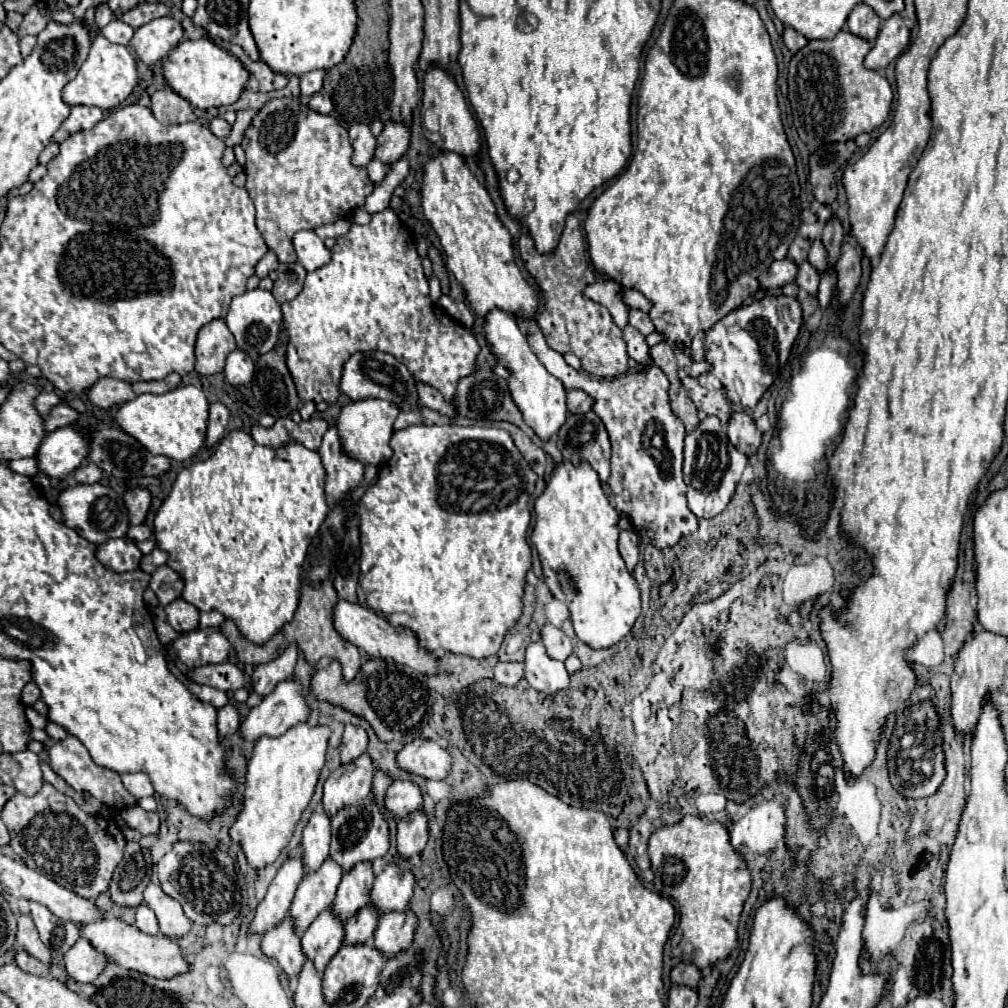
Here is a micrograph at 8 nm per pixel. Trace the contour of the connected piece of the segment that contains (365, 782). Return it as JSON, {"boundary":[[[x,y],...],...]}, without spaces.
{"boundary":[[[369,753],[359,755],[353,763],[337,767],[325,781],[323,805],[329,815],[335,815],[345,805],[361,805],[371,793],[375,763]]]}

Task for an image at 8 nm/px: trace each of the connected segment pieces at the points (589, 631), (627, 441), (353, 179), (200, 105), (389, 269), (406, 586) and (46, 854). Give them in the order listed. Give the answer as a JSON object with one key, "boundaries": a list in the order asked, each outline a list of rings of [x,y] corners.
{"boundaries":[[[[569,461],[557,465],[551,473],[547,489],[535,501],[535,527],[531,541],[539,553],[543,567],[543,581],[551,589],[553,597],[567,603],[571,611],[571,621],[577,637],[591,649],[607,649],[617,645],[625,635],[631,633],[635,619],[641,613],[641,591],[635,577],[627,571],[625,561],[619,555],[619,515],[613,509],[609,497],[605,495],[599,475],[591,465],[581,463],[579,467]]],[[[519,321],[519,327],[527,335],[529,345],[535,351],[535,355],[539,357],[539,361],[547,367],[547,371],[551,375],[555,375],[565,385],[565,389],[581,389],[581,391],[585,391],[587,395],[591,395],[595,399],[593,411],[605,423],[605,427],[609,431],[609,439],[611,439],[611,449],[613,449],[613,455],[611,455],[611,477],[609,477],[613,503],[615,503],[615,507],[619,511],[623,511],[623,513],[627,513],[631,517],[633,529],[641,535],[641,539],[643,541],[651,541],[655,547],[663,549],[663,547],[675,545],[681,537],[697,531],[697,517],[687,507],[685,483],[683,483],[683,473],[681,473],[685,429],[683,429],[683,423],[671,413],[669,397],[667,397],[669,381],[667,381],[665,373],[657,365],[647,365],[647,371],[637,369],[637,371],[631,371],[629,375],[621,375],[621,377],[613,377],[613,379],[591,377],[587,373],[571,369],[565,363],[563,355],[559,355],[553,349],[549,349],[547,343],[545,343],[543,333],[541,333],[541,329],[539,329],[539,325],[535,321]]],[[[301,97],[269,99],[253,117],[251,125],[259,133],[245,131],[241,147],[247,155],[245,187],[257,209],[257,229],[261,231],[267,247],[275,251],[279,263],[297,263],[293,235],[301,229],[317,229],[335,223],[339,217],[349,217],[353,209],[365,205],[365,199],[375,189],[375,183],[369,179],[365,167],[353,167],[353,147],[349,143],[347,129],[333,115],[317,115],[317,111],[309,111]]],[[[197,39],[197,41],[183,41],[179,43],[167,57],[163,65],[163,75],[169,87],[185,97],[193,107],[197,109],[209,109],[209,107],[223,107],[233,105],[241,93],[245,91],[251,73],[243,67],[243,63],[229,51],[217,47],[209,39]]],[[[387,207],[375,213],[369,225],[351,225],[351,231],[333,245],[329,265],[307,273],[303,291],[281,305],[283,321],[289,331],[287,367],[297,385],[301,401],[335,403],[339,397],[341,367],[355,351],[385,351],[401,361],[417,381],[423,381],[441,391],[445,399],[453,399],[459,379],[475,369],[479,343],[471,329],[457,323],[443,307],[435,307],[429,297],[429,283],[415,247],[415,239],[401,223],[397,211]]],[[[455,423],[443,425],[411,425],[401,431],[395,431],[395,439],[391,439],[393,457],[387,461],[385,469],[379,469],[379,479],[359,501],[359,531],[361,531],[361,575],[357,589],[358,603],[383,615],[391,625],[403,625],[417,633],[421,645],[427,651],[445,649],[451,653],[463,653],[469,657],[491,657],[497,653],[507,629],[515,625],[519,619],[523,605],[523,587],[525,575],[531,569],[531,549],[527,545],[527,527],[531,521],[529,513],[529,497],[535,491],[537,475],[523,459],[519,449],[515,447],[511,435],[503,429],[495,427],[461,427]]],[[[43,783],[41,791],[33,797],[15,793],[3,807],[1,819],[11,833],[11,847],[27,863],[27,867],[37,869],[43,875],[49,875],[49,879],[53,879],[55,883],[67,887],[69,891],[85,899],[97,899],[101,893],[109,889],[109,881],[113,877],[115,867],[123,859],[123,849],[125,849],[125,835],[113,821],[105,821],[103,817],[85,813],[71,797],[59,793],[49,783]]]]}

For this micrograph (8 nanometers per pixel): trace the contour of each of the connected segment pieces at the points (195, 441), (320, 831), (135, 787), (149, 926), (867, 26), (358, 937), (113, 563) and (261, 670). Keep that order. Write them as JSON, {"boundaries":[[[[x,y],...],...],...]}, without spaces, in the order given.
{"boundaries":[[[[183,385],[161,395],[139,395],[133,401],[121,405],[115,421],[117,425],[135,437],[149,453],[165,455],[175,461],[191,459],[205,443],[207,433],[207,397],[195,385]]],[[[323,809],[315,811],[303,829],[303,861],[307,871],[315,871],[329,857],[331,843],[331,817]]],[[[125,773],[121,775],[121,781],[125,785],[125,789],[135,795],[137,799],[143,799],[143,797],[151,797],[155,791],[153,791],[153,785],[149,781],[149,777],[145,773]]],[[[143,903],[137,907],[137,921],[135,925],[143,931],[143,933],[149,933],[149,935],[157,935],[159,933],[159,927],[157,927],[157,917],[153,915],[153,911]]],[[[859,3],[847,19],[847,29],[867,39],[869,43],[873,43],[873,39],[877,37],[879,27],[881,27],[881,17],[871,7],[865,7],[865,3]]],[[[365,905],[361,907],[361,911],[357,911],[357,915],[353,915],[351,919],[347,919],[345,923],[345,945],[355,945],[355,943],[365,943],[373,939],[373,933],[377,929],[377,911],[373,911],[373,907]]],[[[125,537],[109,539],[109,543],[97,545],[95,555],[97,555],[99,563],[105,569],[117,571],[117,573],[139,569],[139,561],[143,557],[143,553],[139,551],[137,543],[133,543],[133,541],[125,539]]],[[[289,645],[277,659],[257,665],[253,675],[251,675],[251,683],[253,683],[253,691],[259,695],[269,695],[275,685],[283,679],[287,679],[289,675],[293,675],[295,663],[297,663],[297,655],[299,655],[299,647],[297,645]]]]}

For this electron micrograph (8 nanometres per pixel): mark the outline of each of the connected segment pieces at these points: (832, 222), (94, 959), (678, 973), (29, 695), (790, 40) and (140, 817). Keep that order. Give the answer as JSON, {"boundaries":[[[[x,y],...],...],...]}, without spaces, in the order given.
{"boundaries":[[[[829,219],[829,221],[825,223],[821,241],[823,241],[823,245],[827,247],[829,265],[835,265],[835,261],[837,261],[837,257],[839,257],[839,247],[841,247],[841,241],[843,241],[843,225],[841,225],[839,219]]],[[[81,937],[63,957],[67,973],[71,979],[75,979],[77,983],[93,983],[97,979],[97,975],[105,969],[107,965],[107,957],[101,955],[91,943],[89,939]]],[[[679,963],[671,971],[671,981],[673,983],[679,983],[679,985],[697,987],[699,981],[701,981],[701,971],[693,963]]],[[[31,681],[31,683],[27,683],[27,685],[23,687],[21,701],[23,701],[25,705],[33,705],[39,697],[41,697],[41,691],[39,691],[39,687],[37,687],[33,681]]],[[[785,27],[783,41],[785,41],[785,45],[787,45],[793,53],[797,53],[801,47],[807,45],[807,39],[805,39],[799,31],[795,31],[795,29],[791,29],[791,27]]],[[[139,805],[123,809],[121,817],[125,819],[125,823],[131,829],[135,829],[141,835],[153,835],[153,833],[159,831],[159,815],[157,813],[147,813]]]]}

